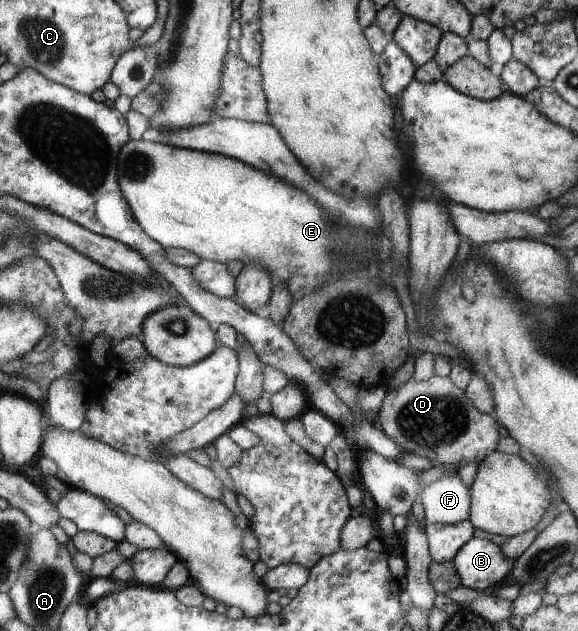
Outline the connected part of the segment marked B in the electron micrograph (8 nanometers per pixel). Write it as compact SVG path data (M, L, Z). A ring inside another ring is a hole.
M473 536L453 557L452 563L463 586L483 590L505 582L510 576L514 560L505 558L502 547L493 541Z

